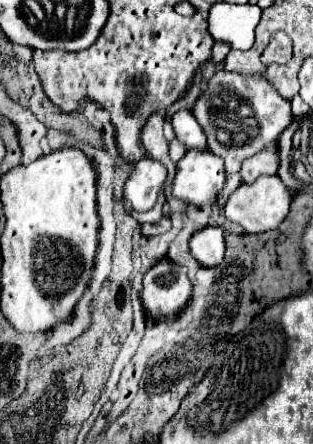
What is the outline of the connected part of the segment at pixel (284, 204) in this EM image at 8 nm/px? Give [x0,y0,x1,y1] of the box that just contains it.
[223,175,291,233]

